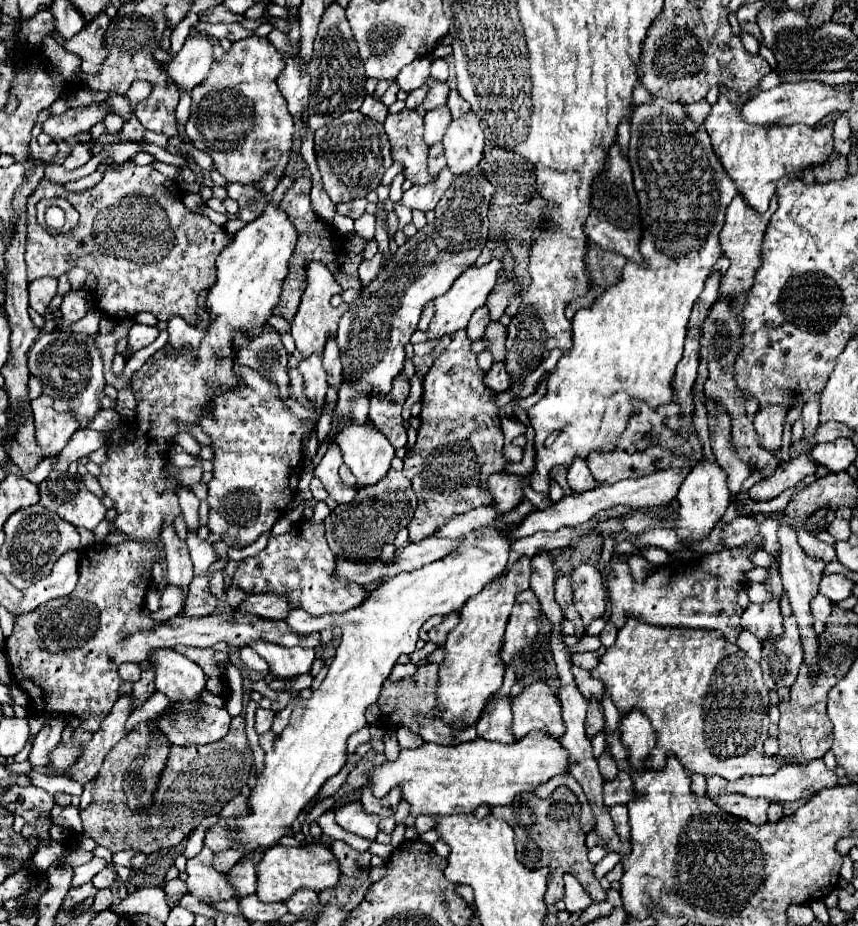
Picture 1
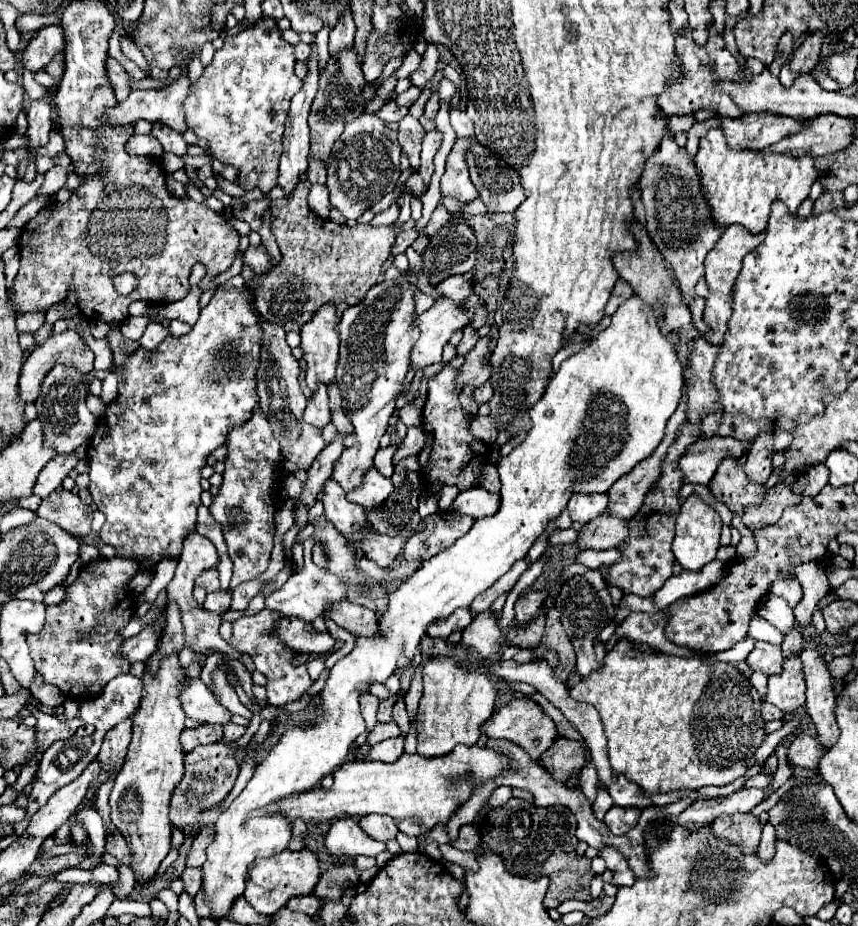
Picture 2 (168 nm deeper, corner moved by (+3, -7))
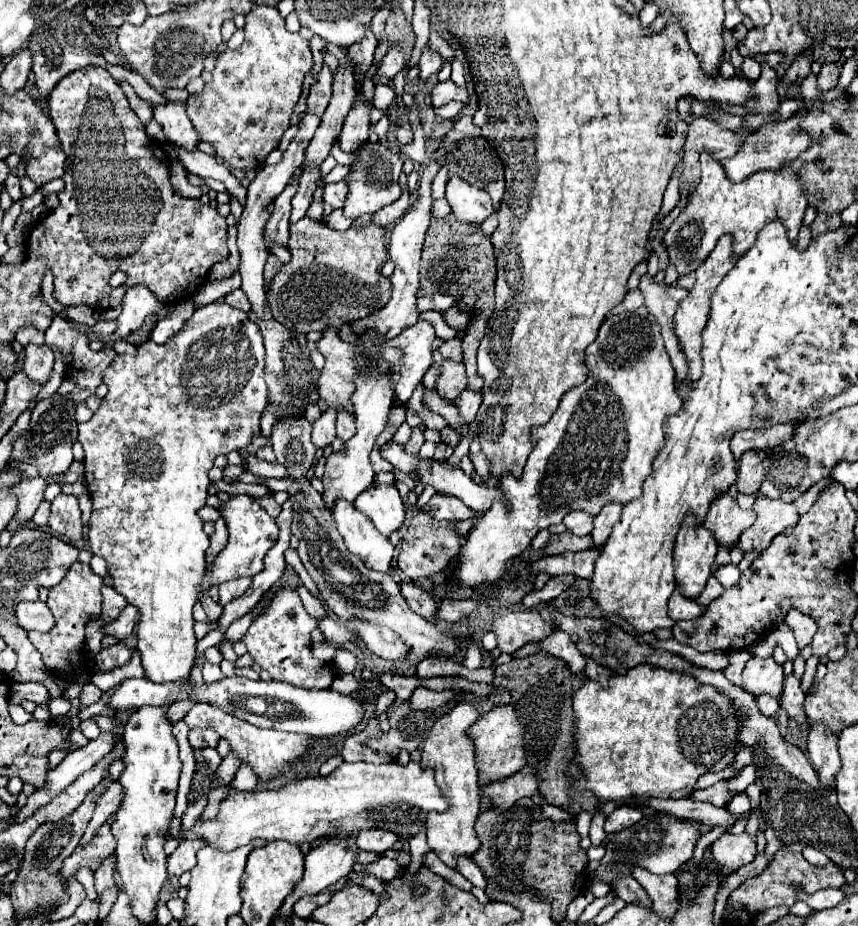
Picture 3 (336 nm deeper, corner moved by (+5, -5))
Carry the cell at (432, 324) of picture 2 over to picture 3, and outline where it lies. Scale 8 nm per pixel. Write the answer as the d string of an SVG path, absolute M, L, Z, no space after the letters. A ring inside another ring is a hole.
M418 321L416 325L404 329L398 337L388 341L388 347L402 351L400 357L400 379L394 385L394 393L400 401L408 401L418 383L422 383L424 373L432 365L432 341L436 333L430 323Z

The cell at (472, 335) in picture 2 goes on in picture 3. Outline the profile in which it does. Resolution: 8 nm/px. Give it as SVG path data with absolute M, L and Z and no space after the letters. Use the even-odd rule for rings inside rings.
M448 339L438 351L448 361L456 361L456 363L462 361L462 341L460 339Z

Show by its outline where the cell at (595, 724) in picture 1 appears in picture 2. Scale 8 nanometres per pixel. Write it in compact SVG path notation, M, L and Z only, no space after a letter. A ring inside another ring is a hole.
M558 737L554 745L540 757L540 765L544 765L556 781L568 781L570 775L576 775L586 763L586 745L582 741Z

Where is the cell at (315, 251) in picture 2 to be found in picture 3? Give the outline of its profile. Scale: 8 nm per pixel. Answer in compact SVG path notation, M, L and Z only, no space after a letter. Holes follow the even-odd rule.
M304 217L290 227L288 251L292 253L292 261L284 265L272 279L268 289L268 305L274 313L274 319L286 327L292 327L294 331L324 331L328 325L340 329L344 323L354 323L356 319L372 315L390 301L392 283L380 273L386 261L386 237L384 229L378 225L368 223L362 229L350 227L348 231L334 231L324 221L312 221Z

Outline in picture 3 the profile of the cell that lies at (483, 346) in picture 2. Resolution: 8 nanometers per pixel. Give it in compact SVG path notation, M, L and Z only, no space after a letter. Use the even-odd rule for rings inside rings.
M444 361L436 377L436 391L444 401L454 401L466 389L466 371L462 363Z

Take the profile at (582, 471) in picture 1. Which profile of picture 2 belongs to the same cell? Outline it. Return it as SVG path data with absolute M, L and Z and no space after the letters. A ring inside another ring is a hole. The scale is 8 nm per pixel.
M578 493L578 495L572 495L570 501L568 501L572 521L580 521L580 523L592 521L606 507L608 507L608 495L606 493L596 493L596 495Z

